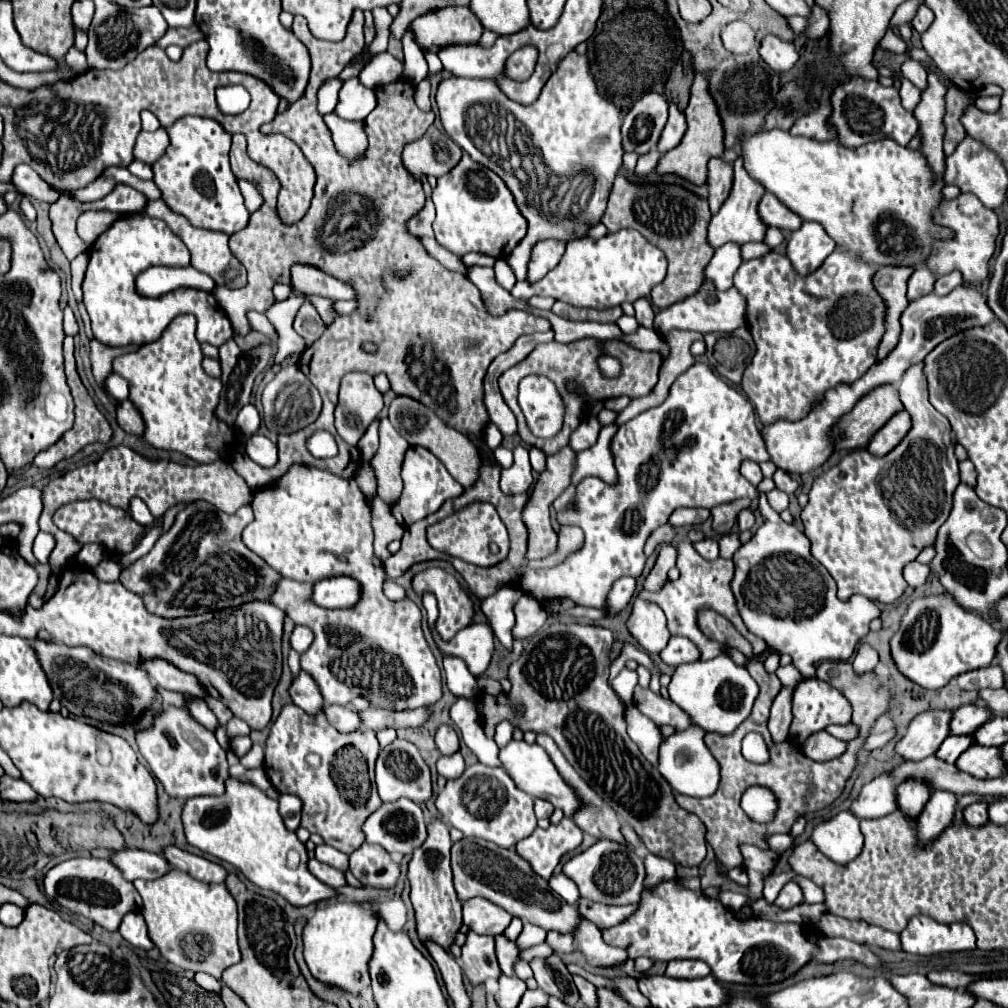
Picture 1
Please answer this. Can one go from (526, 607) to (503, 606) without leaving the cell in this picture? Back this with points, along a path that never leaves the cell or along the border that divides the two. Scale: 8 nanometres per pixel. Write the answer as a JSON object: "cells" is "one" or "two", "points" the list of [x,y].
{"cells":"two","points":[[514,640],[514,637],[512,636],[512,630],[515,626],[516,617],[515,612],[513,611],[513,607],[515,606],[515,603],[524,594]]}

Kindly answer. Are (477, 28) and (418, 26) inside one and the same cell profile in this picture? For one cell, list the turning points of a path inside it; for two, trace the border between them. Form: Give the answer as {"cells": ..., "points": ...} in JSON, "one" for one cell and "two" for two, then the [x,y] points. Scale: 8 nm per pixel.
{"cells":"one","points":[[468,35],[449,28]]}

